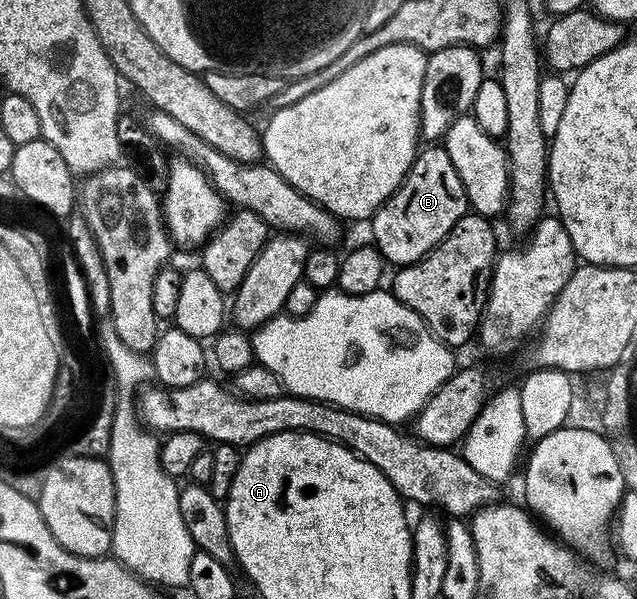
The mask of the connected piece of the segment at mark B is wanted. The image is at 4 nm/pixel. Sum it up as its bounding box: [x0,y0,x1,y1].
[370,143,470,267]

